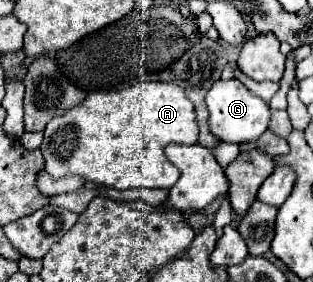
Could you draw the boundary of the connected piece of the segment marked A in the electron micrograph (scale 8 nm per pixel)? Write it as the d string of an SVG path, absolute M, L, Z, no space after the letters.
M143 81L135 83L123 91L95 91L87 99L67 111L65 115L55 117L45 127L45 139L41 151L45 157L45 171L53 177L81 175L87 181L97 185L107 185L113 189L171 189L179 179L179 169L165 157L165 147L169 143L195 143L197 141L197 121L193 103L187 99L185 91L173 83L161 81Z

